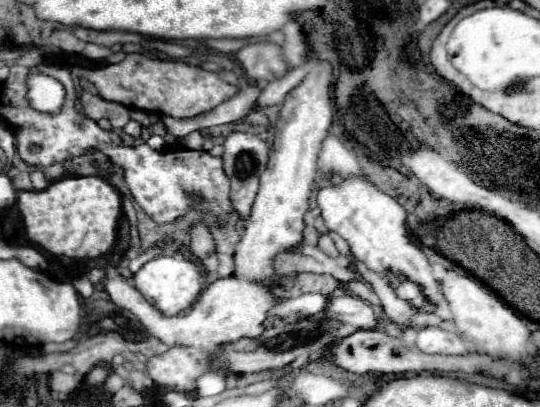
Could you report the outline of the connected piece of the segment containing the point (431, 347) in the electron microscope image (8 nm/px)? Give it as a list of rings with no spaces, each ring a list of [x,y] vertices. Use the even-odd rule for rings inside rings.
[[[442,328],[418,330],[416,346],[426,354],[466,354],[468,344],[454,332]]]

